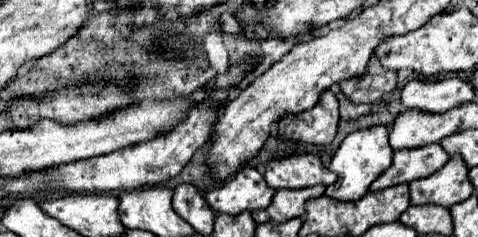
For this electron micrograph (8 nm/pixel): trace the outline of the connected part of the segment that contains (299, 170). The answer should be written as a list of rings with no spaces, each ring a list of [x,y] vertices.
[[[314,154],[304,156],[290,156],[282,160],[274,160],[266,166],[264,174],[270,188],[310,188],[316,184],[330,186],[338,180],[338,174],[328,170],[322,160]]]

